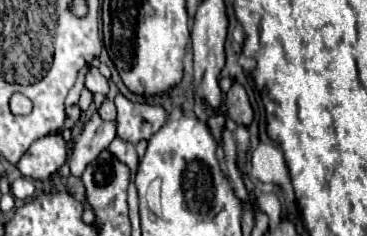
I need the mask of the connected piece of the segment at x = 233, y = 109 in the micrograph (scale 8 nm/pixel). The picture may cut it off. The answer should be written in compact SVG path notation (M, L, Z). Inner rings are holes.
M233 84L229 92L225 94L225 104L227 104L227 114L235 124L249 126L253 120L253 110L249 104L249 98L245 94L245 88L241 84Z

